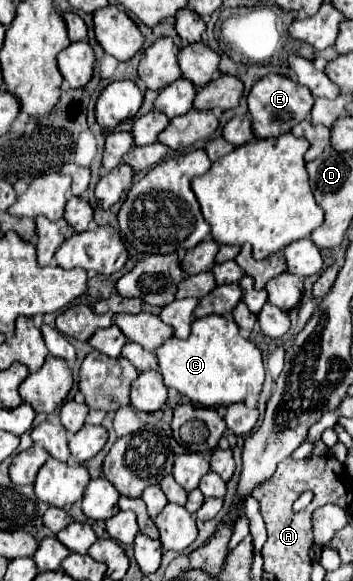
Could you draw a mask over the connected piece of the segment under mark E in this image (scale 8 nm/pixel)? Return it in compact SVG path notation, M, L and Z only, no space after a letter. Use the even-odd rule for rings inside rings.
M282 74L264 76L252 86L250 96L248 96L248 108L252 114L252 128L254 128L256 138L276 138L280 134L290 132L292 126L296 126L298 122L310 116L312 106L314 106L312 92L306 86Z

